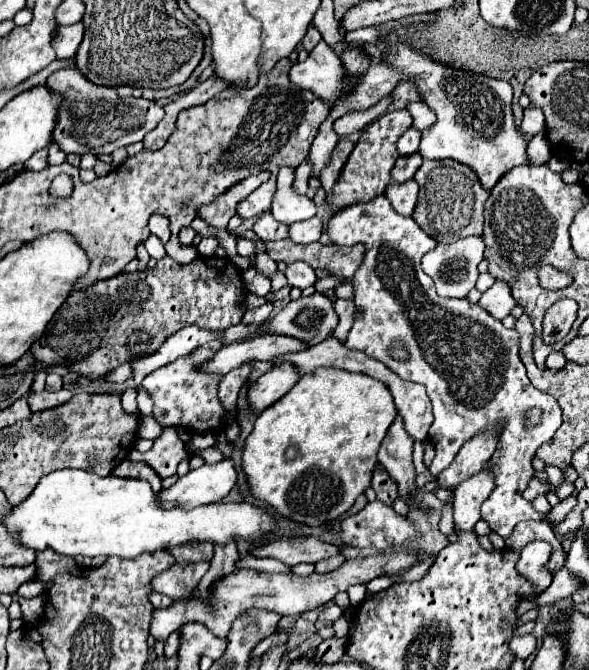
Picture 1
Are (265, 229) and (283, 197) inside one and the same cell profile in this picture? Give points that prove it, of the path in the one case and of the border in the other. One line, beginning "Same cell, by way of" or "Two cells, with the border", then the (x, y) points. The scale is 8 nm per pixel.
Two cells, with the border (269, 211), (272, 213), (272, 216), (278, 222), (280, 222), (280, 224), (288, 225)

